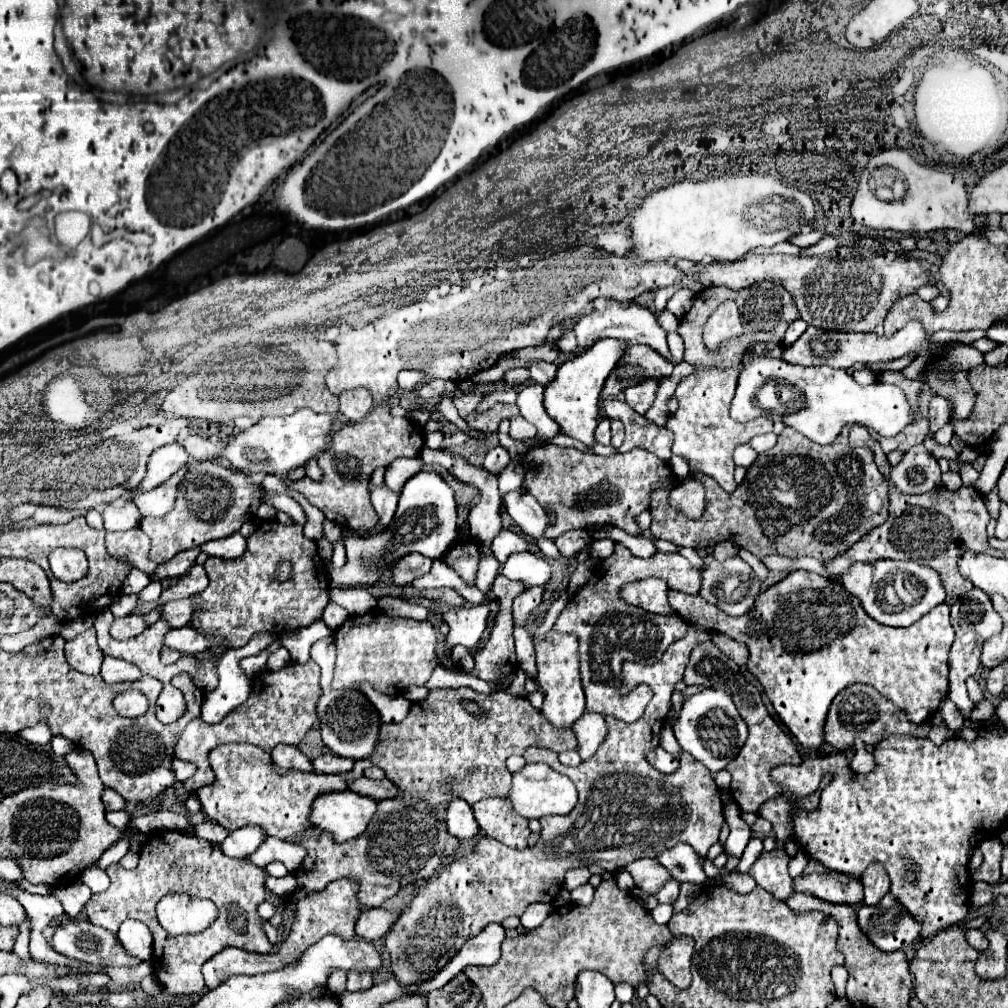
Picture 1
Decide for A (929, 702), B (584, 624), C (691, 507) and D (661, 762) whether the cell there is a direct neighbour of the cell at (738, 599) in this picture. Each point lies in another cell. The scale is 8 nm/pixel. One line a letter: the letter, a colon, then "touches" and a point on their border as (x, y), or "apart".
A: touches (723, 610)
B: touches (700, 581)
C: apart
D: apart

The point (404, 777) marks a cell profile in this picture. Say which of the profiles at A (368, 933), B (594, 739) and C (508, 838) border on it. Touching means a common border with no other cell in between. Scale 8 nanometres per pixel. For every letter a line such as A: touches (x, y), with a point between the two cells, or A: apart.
A: touches (372, 907)
B: touches (576, 737)
C: touches (488, 797)

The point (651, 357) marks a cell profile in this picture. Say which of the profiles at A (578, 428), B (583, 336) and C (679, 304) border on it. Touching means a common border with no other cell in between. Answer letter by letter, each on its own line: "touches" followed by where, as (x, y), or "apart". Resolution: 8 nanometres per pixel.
A: touches (614, 367)
B: touches (653, 349)
C: apart

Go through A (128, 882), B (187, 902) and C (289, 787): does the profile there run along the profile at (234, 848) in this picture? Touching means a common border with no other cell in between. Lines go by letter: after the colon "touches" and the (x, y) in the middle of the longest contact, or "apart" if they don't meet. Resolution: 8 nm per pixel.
A: touches (228, 855)
B: apart
C: touches (251, 824)

